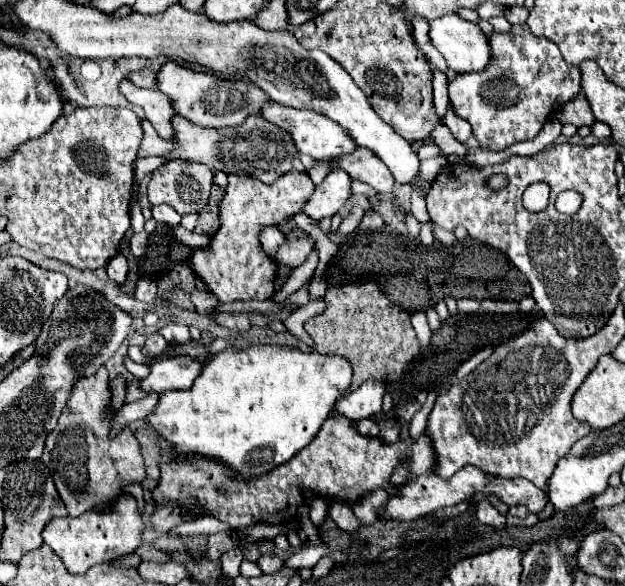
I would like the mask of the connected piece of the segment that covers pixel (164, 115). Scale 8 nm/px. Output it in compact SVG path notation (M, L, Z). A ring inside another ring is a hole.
M124 79L118 85L120 93L134 105L142 107L146 113L146 119L152 123L152 127L158 131L158 135L166 141L172 139L172 125L170 119L176 115L174 109L170 107L170 99L164 97L160 91L156 89L136 89L128 79Z

